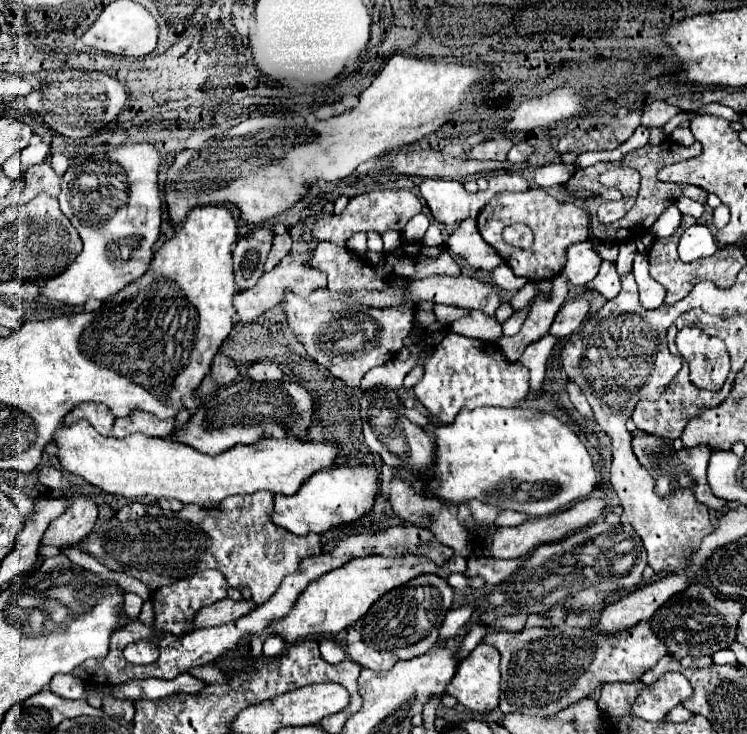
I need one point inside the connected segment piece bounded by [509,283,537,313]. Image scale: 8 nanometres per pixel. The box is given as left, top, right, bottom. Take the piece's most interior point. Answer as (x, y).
(522, 298)

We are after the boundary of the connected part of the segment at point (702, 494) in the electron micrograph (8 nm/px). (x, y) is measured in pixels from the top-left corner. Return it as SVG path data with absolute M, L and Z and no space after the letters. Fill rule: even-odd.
M633 435L631 447L633 447L633 453L639 459L639 463L655 479L655 491L657 491L659 497L667 497L675 489L683 487L683 489L691 489L695 499L699 503L707 505L709 509L723 509L727 505L723 499L717 499L711 493L709 483L707 483L705 469L707 469L707 461L709 461L709 455L711 455L711 447L701 445L701 447L691 447L691 449L683 447L681 451L675 451L673 443L669 439L657 439L655 435Z

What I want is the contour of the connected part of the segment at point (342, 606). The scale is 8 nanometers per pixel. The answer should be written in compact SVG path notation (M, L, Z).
M369 555L369 557L357 557L351 559L345 567L337 567L331 573L325 573L321 579L313 581L297 599L295 607L289 615L275 621L271 631L281 633L287 643L293 643L297 639L305 639L315 633L339 633L347 627L351 627L355 621L359 621L371 605L381 599L385 593L389 593L395 587L405 585L407 581L415 579L417 575L439 575L447 581L451 573L463 573L467 569L467 561L459 555L455 555L445 565L437 567L427 557L417 555L403 555L403 557L381 557L381 555Z

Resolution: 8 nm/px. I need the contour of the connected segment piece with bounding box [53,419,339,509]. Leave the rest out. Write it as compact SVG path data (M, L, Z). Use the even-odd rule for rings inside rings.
M85 419L61 425L53 441L57 445L57 459L65 471L83 477L107 493L119 493L127 499L139 499L145 495L167 497L183 503L195 503L205 509L217 507L231 495L257 491L295 495L315 471L333 467L339 455L339 447L329 441L313 443L297 437L263 437L253 445L235 445L211 457L195 447L171 439L149 439L141 433L125 439L105 437Z

